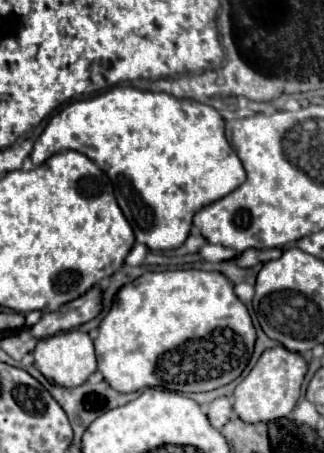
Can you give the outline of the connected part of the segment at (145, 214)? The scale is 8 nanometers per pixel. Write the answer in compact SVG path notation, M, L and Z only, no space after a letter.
M112 87L90 99L70 103L50 119L44 133L34 143L30 159L34 165L42 165L48 157L66 149L84 153L110 177L116 201L128 219L136 241L146 245L150 251L178 249L190 233L194 213L204 205L226 197L246 179L238 155L226 141L224 119L220 113L210 105L194 99L178 99L170 93Z

